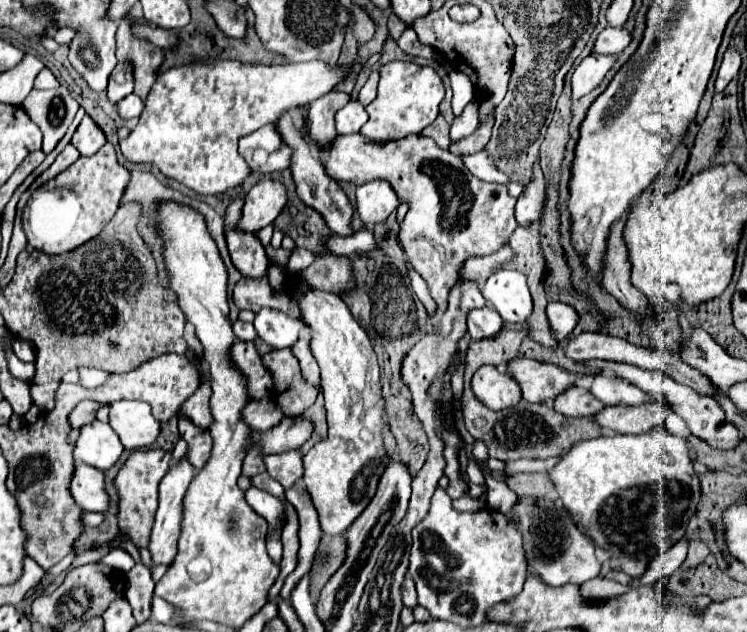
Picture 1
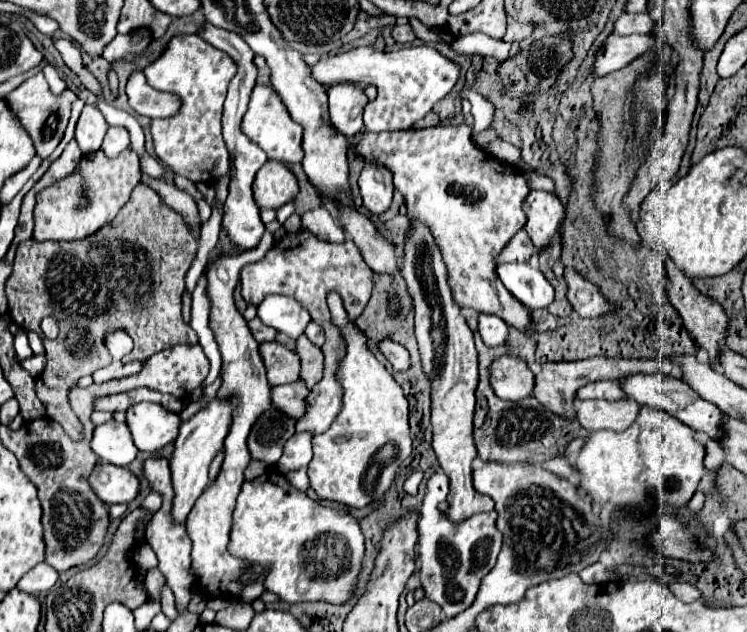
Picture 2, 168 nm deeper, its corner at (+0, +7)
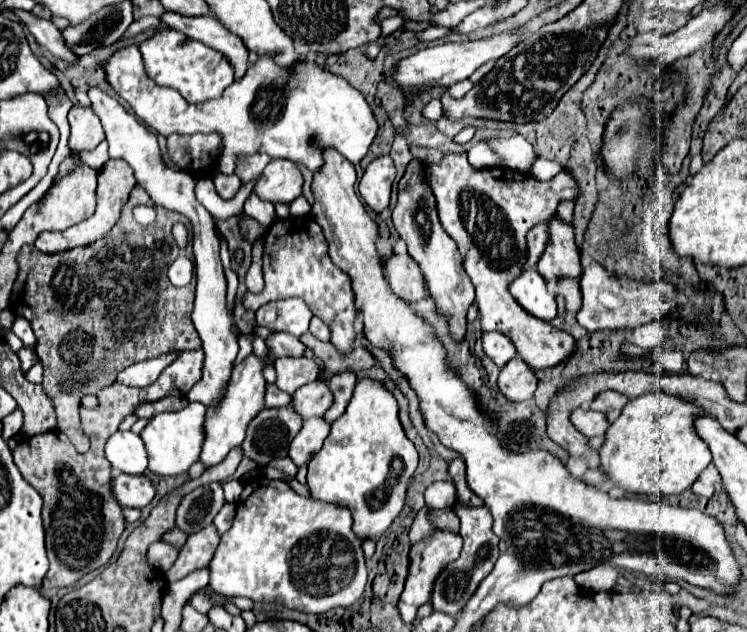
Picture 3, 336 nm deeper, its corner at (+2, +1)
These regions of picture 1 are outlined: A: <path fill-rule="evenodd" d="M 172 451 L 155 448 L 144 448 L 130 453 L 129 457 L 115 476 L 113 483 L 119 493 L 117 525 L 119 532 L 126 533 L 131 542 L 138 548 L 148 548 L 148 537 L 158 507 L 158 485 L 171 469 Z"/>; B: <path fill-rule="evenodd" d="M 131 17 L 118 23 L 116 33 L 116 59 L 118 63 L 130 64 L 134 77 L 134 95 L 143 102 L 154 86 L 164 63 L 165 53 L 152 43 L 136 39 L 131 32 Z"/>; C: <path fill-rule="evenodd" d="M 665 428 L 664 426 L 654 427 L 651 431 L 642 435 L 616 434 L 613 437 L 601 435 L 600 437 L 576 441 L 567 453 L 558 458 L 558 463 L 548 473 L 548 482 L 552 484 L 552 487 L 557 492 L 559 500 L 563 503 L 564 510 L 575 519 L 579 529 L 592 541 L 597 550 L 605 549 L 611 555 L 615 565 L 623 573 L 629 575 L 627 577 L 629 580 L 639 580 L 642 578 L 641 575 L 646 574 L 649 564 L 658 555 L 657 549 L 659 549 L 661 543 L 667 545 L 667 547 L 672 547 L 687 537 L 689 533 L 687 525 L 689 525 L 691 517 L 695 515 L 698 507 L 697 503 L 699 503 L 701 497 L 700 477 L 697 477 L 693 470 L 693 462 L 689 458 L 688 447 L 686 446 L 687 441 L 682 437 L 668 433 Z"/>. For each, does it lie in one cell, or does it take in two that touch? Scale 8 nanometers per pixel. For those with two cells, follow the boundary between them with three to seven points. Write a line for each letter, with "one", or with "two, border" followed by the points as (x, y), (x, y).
A: one
B: one
C: one

